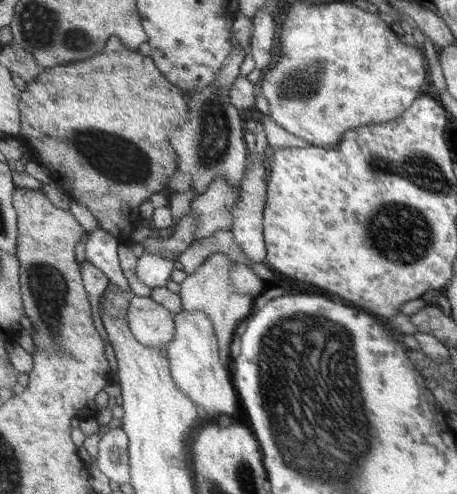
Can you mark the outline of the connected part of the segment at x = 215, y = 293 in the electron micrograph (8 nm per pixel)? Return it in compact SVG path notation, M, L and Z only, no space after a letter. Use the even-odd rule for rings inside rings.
M215 253L204 259L204 262L180 283L180 298L182 301L182 309L184 311L203 311L205 315L210 316L213 321L214 330L218 336L218 347L221 349L221 361L227 368L231 364L231 339L235 327L239 325L239 321L243 321L251 311L251 295L247 293L239 293L233 287L231 281L231 270L237 263L233 263L225 254Z

